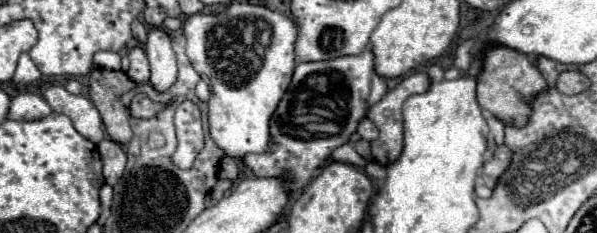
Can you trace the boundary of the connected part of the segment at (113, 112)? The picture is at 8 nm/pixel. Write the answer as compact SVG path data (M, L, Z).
M93 68L89 76L89 96L101 114L109 138L117 144L127 144L131 140L129 110L121 102L121 94L133 90L137 84L127 78L125 72Z

